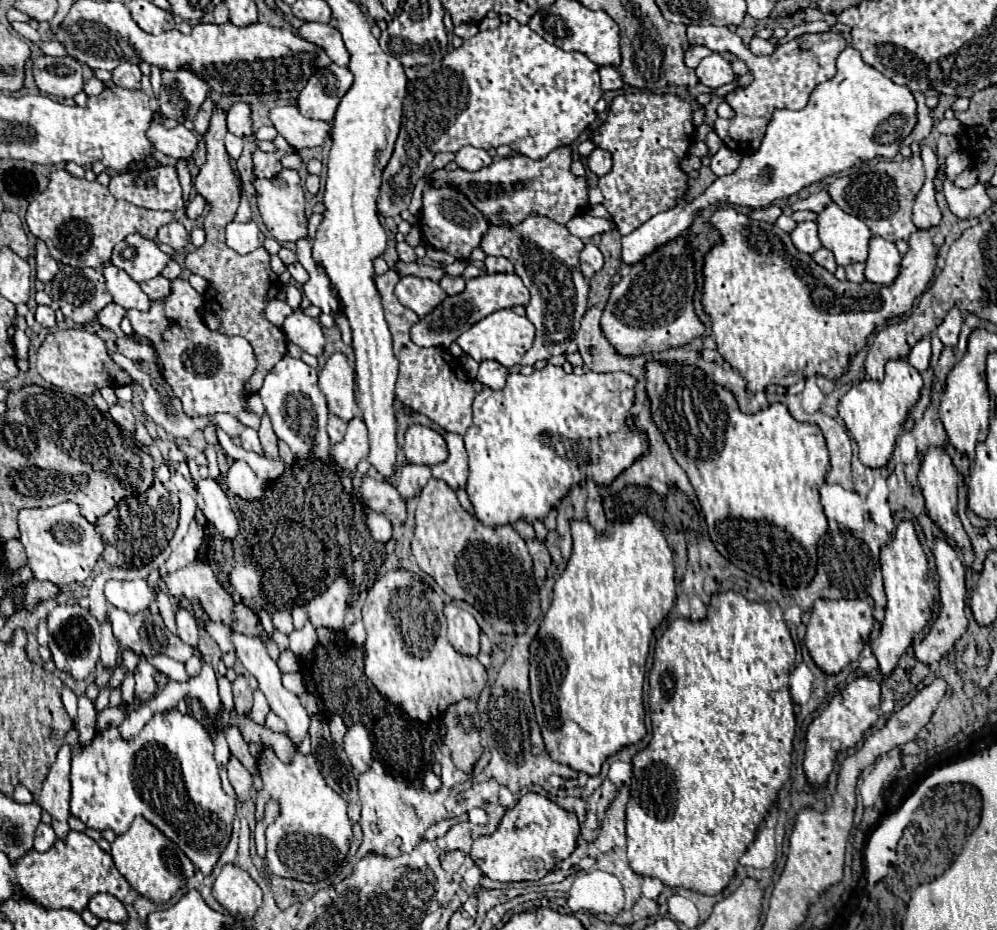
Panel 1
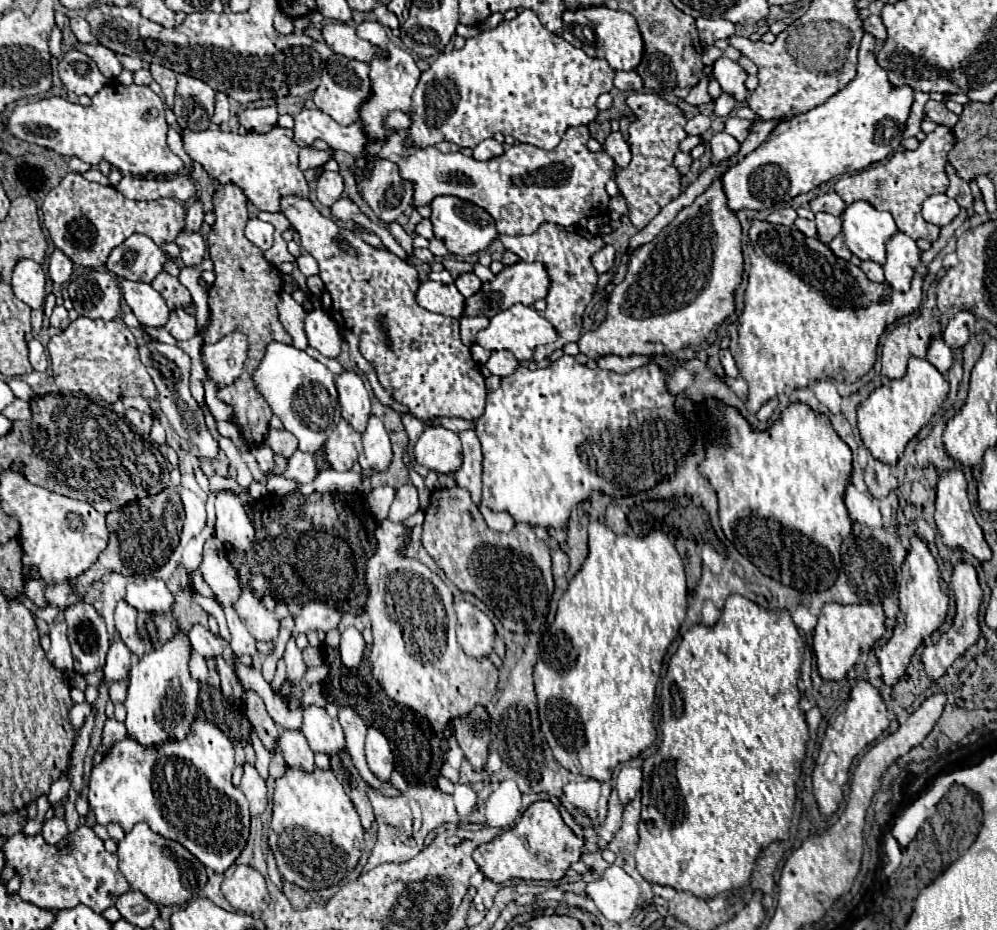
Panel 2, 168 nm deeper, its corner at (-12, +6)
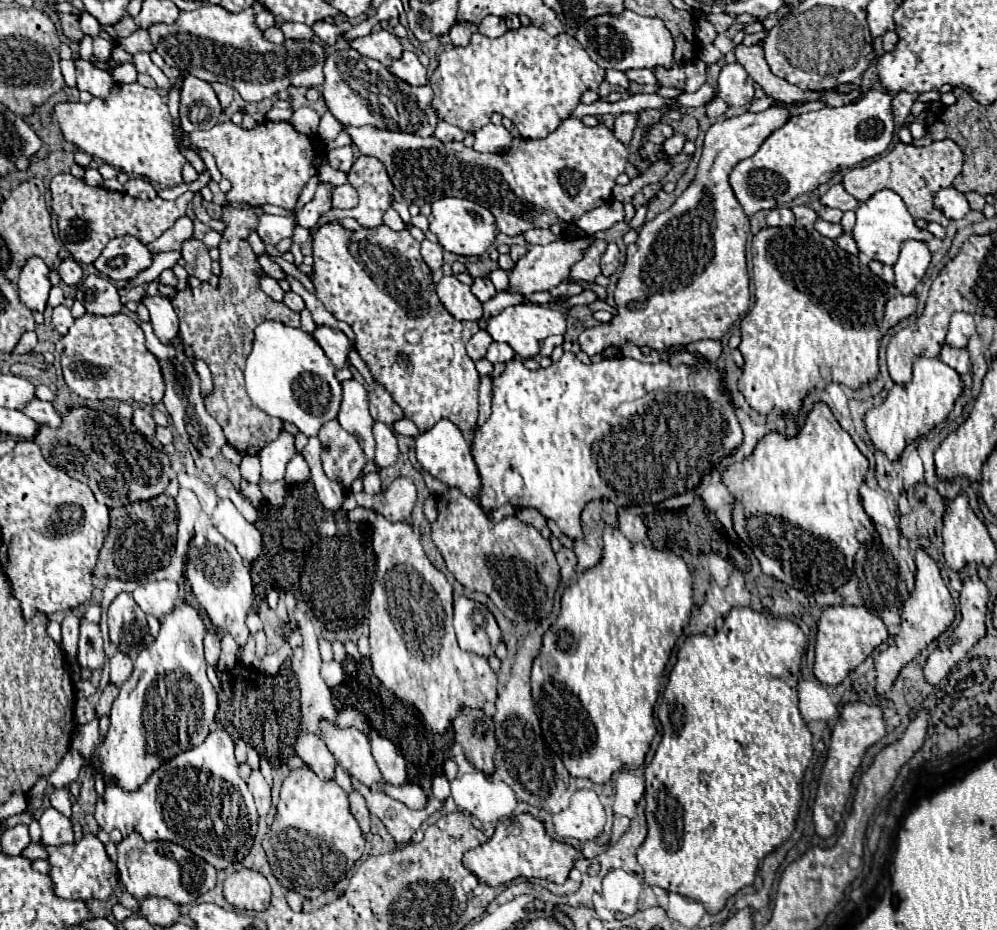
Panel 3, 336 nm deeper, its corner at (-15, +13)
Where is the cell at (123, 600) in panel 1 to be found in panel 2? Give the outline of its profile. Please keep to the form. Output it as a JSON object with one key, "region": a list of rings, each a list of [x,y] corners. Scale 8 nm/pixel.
{"region":[[[152,576],[138,577],[136,581],[130,582],[125,600],[139,612],[149,614],[169,614],[175,604],[175,598],[167,584]]]}

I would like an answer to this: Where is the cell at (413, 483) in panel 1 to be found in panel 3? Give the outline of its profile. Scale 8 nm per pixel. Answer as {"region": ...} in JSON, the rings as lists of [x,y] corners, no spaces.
{"region":[[[398,477],[386,491],[378,495],[360,495],[352,507],[366,507],[392,521],[408,521],[416,501],[416,487],[412,479]]]}

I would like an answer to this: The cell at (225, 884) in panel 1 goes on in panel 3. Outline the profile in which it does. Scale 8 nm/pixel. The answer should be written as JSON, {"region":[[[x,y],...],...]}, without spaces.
{"region":[[[240,869],[226,877],[224,897],[238,909],[264,911],[270,903],[270,885],[262,873],[254,869]]]}

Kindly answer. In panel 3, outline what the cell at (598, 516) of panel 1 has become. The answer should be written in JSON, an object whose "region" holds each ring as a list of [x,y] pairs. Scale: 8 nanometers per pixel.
{"region":[[[622,509],[618,513],[618,529],[630,539],[630,541],[644,541],[646,539],[646,525],[642,517]]]}

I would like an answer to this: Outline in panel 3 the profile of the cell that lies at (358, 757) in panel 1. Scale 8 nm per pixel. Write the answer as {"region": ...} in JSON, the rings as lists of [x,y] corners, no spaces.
{"region":[[[370,729],[368,741],[372,745],[372,757],[376,759],[384,781],[396,787],[404,785],[406,783],[406,761],[402,753],[396,749],[396,745],[390,739],[382,737],[376,729]]]}

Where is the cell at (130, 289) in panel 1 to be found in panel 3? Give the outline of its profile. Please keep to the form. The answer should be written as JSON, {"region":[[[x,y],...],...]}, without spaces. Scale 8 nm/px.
{"region":[[[144,295],[142,303],[150,311],[150,323],[154,327],[154,333],[162,343],[170,343],[174,335],[178,333],[178,315],[170,303],[170,299],[162,295]]]}

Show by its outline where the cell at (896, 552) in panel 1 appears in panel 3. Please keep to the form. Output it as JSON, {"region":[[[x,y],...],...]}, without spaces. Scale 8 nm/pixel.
{"region":[[[920,547],[914,553],[914,563],[916,563],[916,587],[902,607],[902,629],[894,637],[892,653],[876,653],[874,655],[876,693],[878,695],[886,693],[892,687],[892,683],[896,681],[900,669],[908,661],[912,661],[922,649],[926,649],[934,639],[938,639],[940,633],[944,633],[948,629],[948,625],[954,621],[954,599],[940,575],[936,561],[930,557],[930,553],[924,547]]]}

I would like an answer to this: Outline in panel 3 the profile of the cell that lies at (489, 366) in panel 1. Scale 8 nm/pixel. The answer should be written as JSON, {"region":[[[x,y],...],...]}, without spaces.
{"region":[[[492,343],[488,347],[488,353],[486,353],[486,359],[490,363],[508,363],[510,359],[514,359],[514,351],[508,343]]]}

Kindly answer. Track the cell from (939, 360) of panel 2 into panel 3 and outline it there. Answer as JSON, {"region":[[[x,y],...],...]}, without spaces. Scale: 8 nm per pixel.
{"region":[[[944,345],[940,355],[938,355],[938,359],[944,361],[946,365],[950,365],[960,375],[964,375],[970,369],[970,359],[968,359],[968,351],[966,349],[956,349],[956,347]]]}

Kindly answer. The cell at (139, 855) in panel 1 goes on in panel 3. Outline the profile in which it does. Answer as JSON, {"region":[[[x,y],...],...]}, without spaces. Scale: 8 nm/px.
{"region":[[[132,831],[118,843],[118,871],[122,885],[136,899],[154,895],[170,899],[176,905],[192,903],[216,885],[216,869],[204,859],[172,841],[146,841],[138,831]]]}

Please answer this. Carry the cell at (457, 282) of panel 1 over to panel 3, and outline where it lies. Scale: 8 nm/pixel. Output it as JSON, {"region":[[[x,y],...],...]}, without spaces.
{"region":[[[474,277],[474,283],[472,283],[470,289],[482,303],[496,295],[496,289],[494,289],[494,285],[492,285],[492,281],[488,277]]]}

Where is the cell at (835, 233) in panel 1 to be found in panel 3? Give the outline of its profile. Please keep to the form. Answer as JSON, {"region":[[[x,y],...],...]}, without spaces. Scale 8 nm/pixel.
{"region":[[[882,189],[878,193],[874,193],[872,197],[868,197],[866,201],[862,201],[856,209],[856,227],[852,231],[858,249],[868,255],[870,259],[876,259],[884,265],[894,265],[898,259],[898,251],[900,251],[900,243],[906,239],[922,239],[922,241],[930,241],[932,235],[928,231],[922,231],[914,225],[912,215],[908,213],[904,201],[898,197],[898,193]]]}

